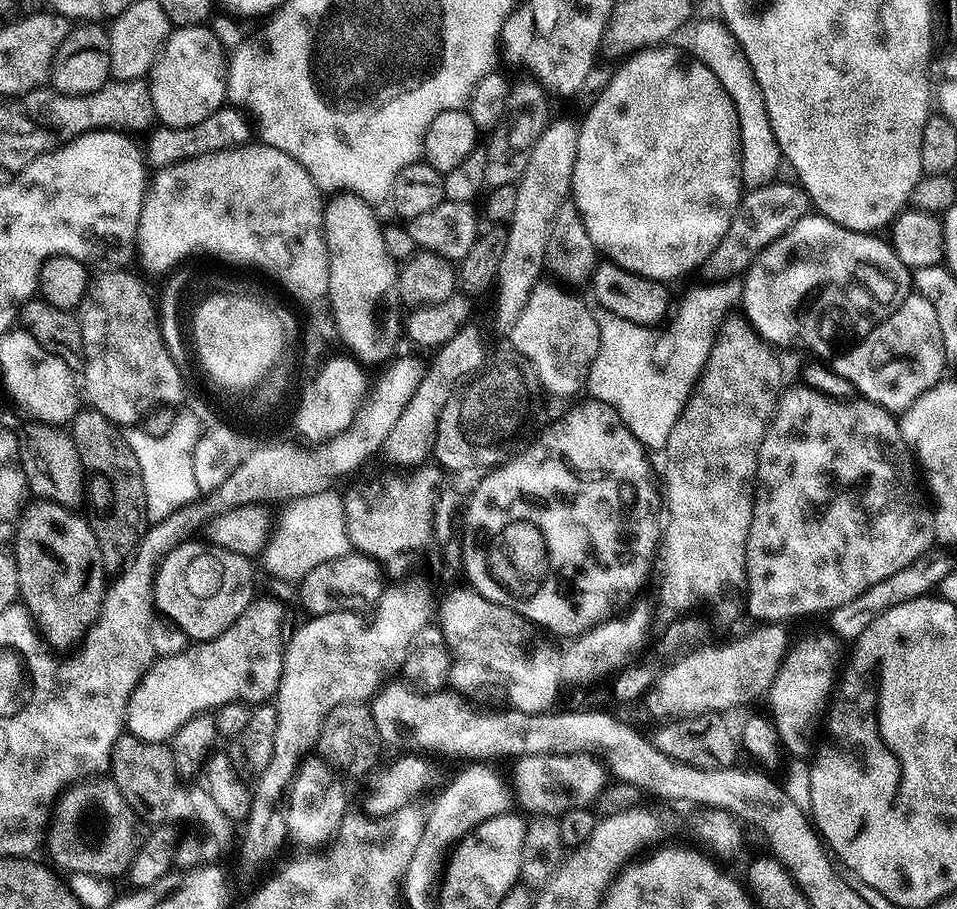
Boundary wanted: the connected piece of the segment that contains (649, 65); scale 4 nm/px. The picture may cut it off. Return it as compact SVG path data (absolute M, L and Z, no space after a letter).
M653 46L645 48L623 61L615 69L610 84L602 91L600 97L594 100L584 121L579 121L578 142L576 143L576 157L570 199L582 214L582 222L586 226L586 234L590 234L590 242L594 242L597 253L604 252L611 263L622 266L627 272L644 276L648 280L669 282L684 276L701 267L710 254L722 242L726 230L730 230L730 222L734 218L736 208L742 197L742 181L740 178L740 132L736 122L736 112L733 110L732 100L714 78L714 74L706 65L697 60L686 58L683 51L675 52L672 46Z

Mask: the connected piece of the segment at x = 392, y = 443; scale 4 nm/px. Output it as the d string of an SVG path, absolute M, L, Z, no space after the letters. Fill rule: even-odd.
M473 322L465 323L447 340L443 346L435 349L432 361L427 362L421 384L414 391L410 402L402 410L397 425L386 438L383 451L388 452L390 459L398 466L420 466L429 459L435 442L436 423L453 391L469 378L475 377L488 363L488 348L484 345L484 332ZM426 459L427 460L424 460Z

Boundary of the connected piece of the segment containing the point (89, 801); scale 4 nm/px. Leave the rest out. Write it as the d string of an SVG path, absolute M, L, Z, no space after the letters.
M85 778L69 784L51 809L46 829L47 859L57 869L65 868L68 874L123 877L142 843L139 827L136 812L122 798L115 782L110 778Z

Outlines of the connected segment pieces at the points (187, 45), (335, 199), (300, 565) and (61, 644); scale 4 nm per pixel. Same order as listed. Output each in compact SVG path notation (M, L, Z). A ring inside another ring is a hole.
M204 24L169 31L160 55L152 63L146 79L154 102L157 121L165 128L194 126L225 107L228 95L228 60L220 40Z
M341 191L331 197L332 201L324 204L324 241L328 247L330 262L330 286L326 297L331 305L333 318L337 322L337 332L347 351L363 365L380 364L393 359L392 351L396 348L396 339L402 336L402 320L396 317L392 309L392 296L397 295L396 278L397 261L386 250L384 230L381 221L376 221L373 205L367 204L363 198L352 192Z
M339 491L310 494L306 498L291 501L287 508L281 524L279 521L277 532L262 554L264 568L270 575L280 580L299 582L303 576L310 574L310 570L314 570L314 566L322 566L322 562L330 562L349 553L344 506Z
M37 499L32 503L21 512L14 537L14 555L20 583L19 599L38 621L44 638L55 649L71 649L83 641L85 634L100 617L100 608L104 604L106 591L106 565L98 550L91 523L85 517L83 520L78 514L79 511L65 508L64 505L56 504L52 500Z

